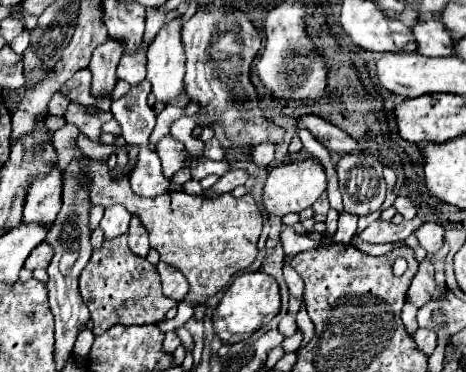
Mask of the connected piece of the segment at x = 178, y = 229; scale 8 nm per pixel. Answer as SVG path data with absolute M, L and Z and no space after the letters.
M93 161L87 169L87 175L91 177L91 201L93 205L115 205L121 203L125 205L125 209L129 209L129 213L137 213L141 223L145 225L145 229L149 231L149 241L151 247L155 247L161 255L161 261L165 261L167 265L177 267L189 281L189 293L185 297L185 301L207 301L211 295L215 295L217 291L221 291L227 281L239 273L245 271L255 255L257 255L257 239L261 235L261 227L263 227L263 217L259 213L259 207L255 203L255 199L247 193L241 199L235 199L231 193L223 193L219 197L205 197L205 195L189 195L185 191L169 191L165 195L153 197L153 199L145 199L139 197L131 191L129 187L129 177L111 177L107 165L103 165L101 161Z

